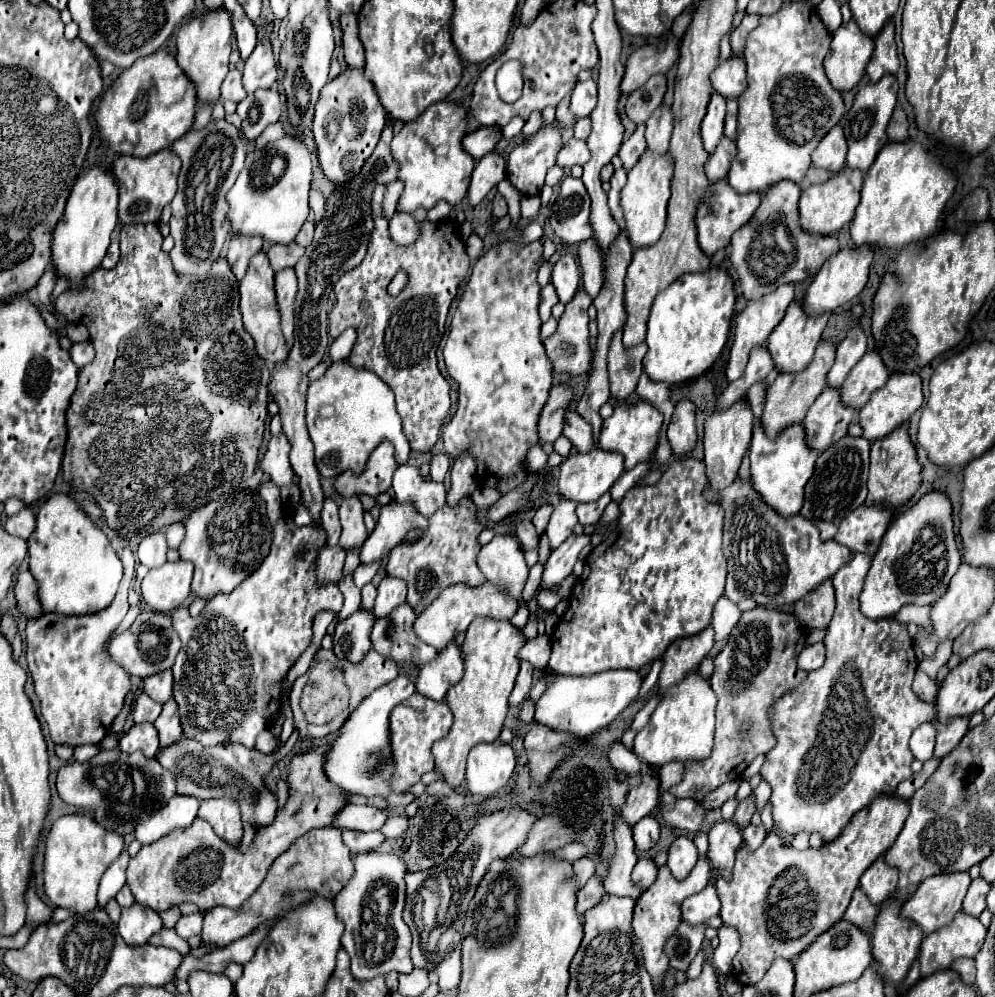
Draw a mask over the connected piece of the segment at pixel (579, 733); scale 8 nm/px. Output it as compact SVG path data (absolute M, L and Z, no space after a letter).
M546 671L544 677L550 681L544 695L536 703L536 721L550 723L556 731L572 735L576 743L582 743L588 735L608 727L634 701L642 685L642 679L636 671L602 671L588 677Z

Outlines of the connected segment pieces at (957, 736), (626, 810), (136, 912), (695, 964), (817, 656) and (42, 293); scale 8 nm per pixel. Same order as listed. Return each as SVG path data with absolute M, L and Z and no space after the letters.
M968 717L952 719L948 725L942 725L940 721L934 721L934 723L936 723L936 729L938 729L934 759L940 759L940 757L946 757L960 743L964 733L968 731Z
M648 771L642 775L642 781L636 789L630 789L626 795L626 805L620 811L620 819L634 827L642 817L650 815L650 811L658 805L658 777L656 771Z
M134 903L132 909L122 909L122 917L118 921L118 933L128 945L148 943L148 939L162 927L160 915L138 903Z
M702 951L698 952L686 971L687 978L694 979L700 975L704 960L704 953Z
M822 643L806 645L798 657L798 667L804 671L814 671L814 669L822 667L822 663L824 663L824 645Z
M48 269L48 271L40 277L40 281L38 281L38 285L36 285L40 305L44 305L44 307L52 307L52 303L50 303L50 293L52 293L52 289L54 289L54 283L56 283L54 269Z

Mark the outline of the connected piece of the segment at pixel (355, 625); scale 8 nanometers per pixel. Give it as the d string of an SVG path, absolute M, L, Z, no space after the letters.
M356 611L348 619L340 621L336 631L334 631L334 653L336 657L350 661L350 663L360 663L364 655L370 651L370 631L374 625L374 615Z

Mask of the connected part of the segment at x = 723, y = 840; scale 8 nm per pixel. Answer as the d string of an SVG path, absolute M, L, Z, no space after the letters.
M716 823L710 829L708 839L708 861L712 867L712 881L716 881L718 877L732 877L734 857L742 845L742 829L734 823Z

